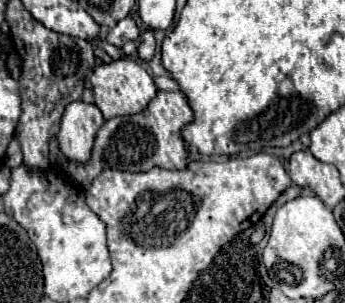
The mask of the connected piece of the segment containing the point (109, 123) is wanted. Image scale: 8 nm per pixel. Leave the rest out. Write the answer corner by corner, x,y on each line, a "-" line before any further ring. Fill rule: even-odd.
157,91
155,99
135,115
115,117
107,119
103,127
95,135
91,159
83,165
75,167
75,173
71,173
73,181
89,189
95,175
99,175
103,169
117,169
117,171
149,171
153,167
163,169
181,169
187,165
187,145
181,139
181,127
187,125
193,119
193,111
181,91

